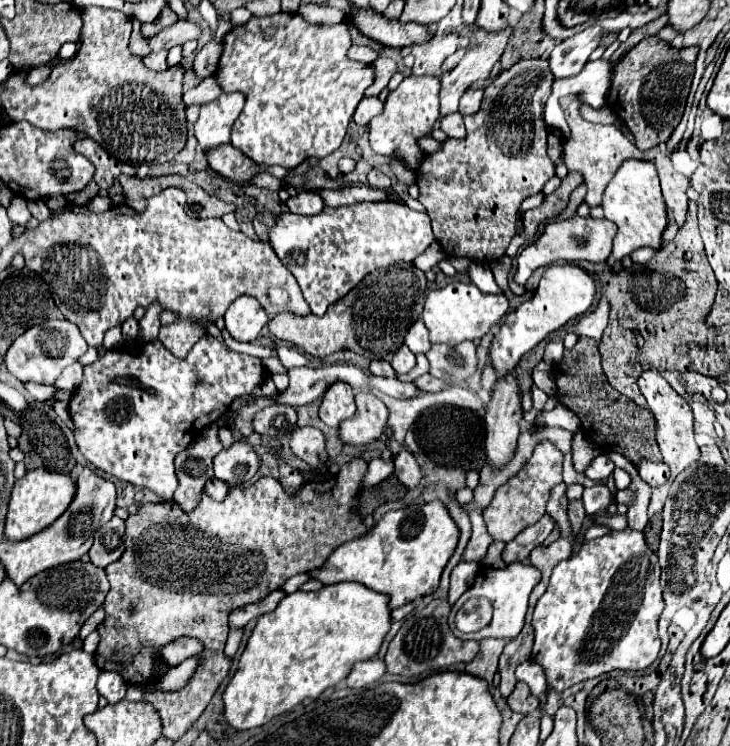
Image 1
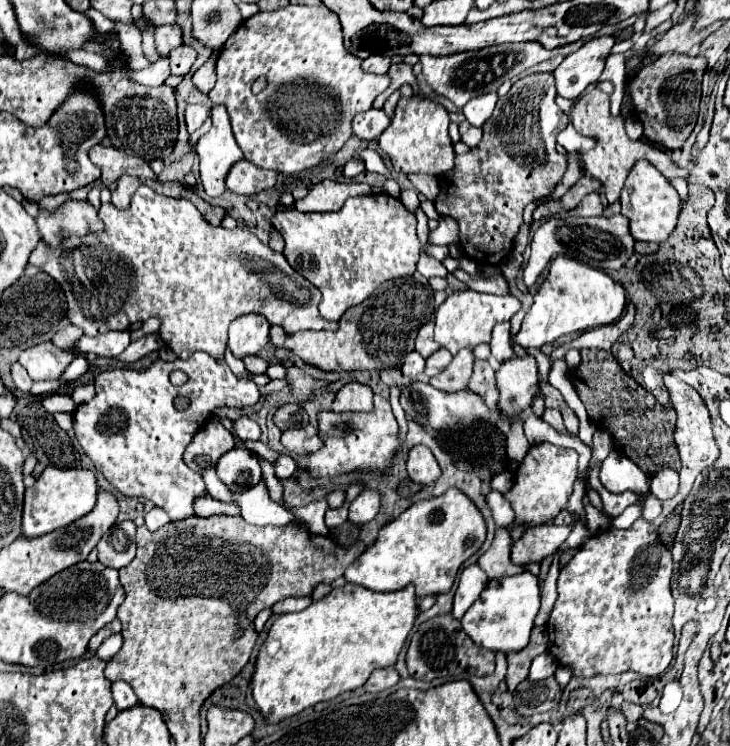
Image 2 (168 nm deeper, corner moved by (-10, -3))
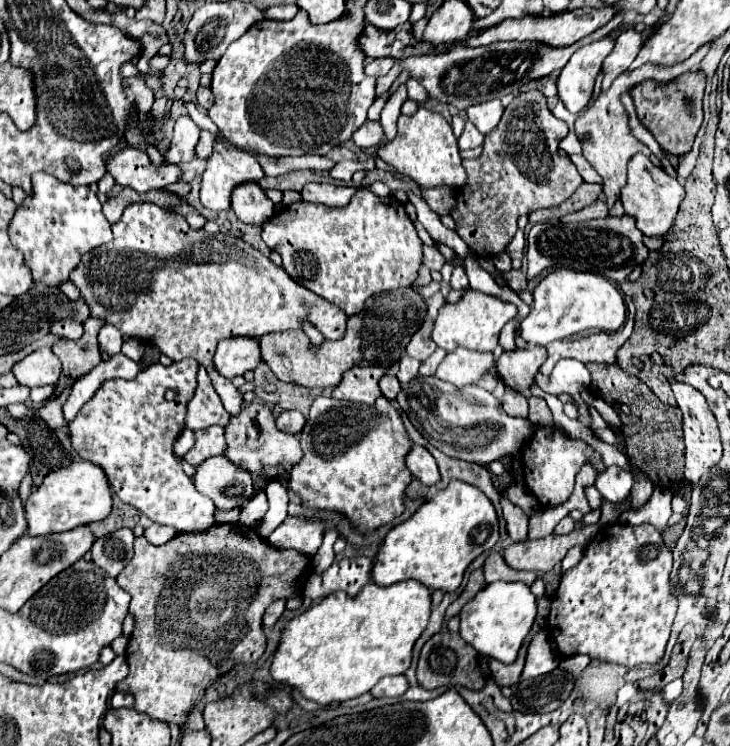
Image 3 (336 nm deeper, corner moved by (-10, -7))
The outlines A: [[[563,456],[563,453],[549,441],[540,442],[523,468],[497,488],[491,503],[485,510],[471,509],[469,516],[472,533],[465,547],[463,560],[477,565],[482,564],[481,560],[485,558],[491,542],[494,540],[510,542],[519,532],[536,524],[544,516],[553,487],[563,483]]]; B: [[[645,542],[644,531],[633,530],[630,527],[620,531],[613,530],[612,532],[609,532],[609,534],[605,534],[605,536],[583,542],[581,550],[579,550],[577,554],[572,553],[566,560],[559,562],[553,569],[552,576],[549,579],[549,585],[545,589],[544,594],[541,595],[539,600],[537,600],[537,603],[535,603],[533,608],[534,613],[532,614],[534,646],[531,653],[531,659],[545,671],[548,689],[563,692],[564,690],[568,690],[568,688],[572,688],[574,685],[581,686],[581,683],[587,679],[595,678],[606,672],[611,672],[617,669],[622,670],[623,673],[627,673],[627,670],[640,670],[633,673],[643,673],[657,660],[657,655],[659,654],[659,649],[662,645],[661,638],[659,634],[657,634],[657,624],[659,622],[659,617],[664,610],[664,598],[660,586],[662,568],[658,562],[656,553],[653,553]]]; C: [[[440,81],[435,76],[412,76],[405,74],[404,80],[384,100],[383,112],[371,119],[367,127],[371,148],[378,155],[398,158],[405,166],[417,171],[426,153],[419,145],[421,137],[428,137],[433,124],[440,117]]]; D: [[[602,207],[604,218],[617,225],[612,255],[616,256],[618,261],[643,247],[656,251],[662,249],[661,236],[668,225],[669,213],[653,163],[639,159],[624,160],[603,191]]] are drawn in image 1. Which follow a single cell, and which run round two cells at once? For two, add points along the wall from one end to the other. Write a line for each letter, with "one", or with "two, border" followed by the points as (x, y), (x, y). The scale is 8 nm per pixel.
A: two, border (482, 511), (484, 524), (493, 540)
B: one
C: one
D: one

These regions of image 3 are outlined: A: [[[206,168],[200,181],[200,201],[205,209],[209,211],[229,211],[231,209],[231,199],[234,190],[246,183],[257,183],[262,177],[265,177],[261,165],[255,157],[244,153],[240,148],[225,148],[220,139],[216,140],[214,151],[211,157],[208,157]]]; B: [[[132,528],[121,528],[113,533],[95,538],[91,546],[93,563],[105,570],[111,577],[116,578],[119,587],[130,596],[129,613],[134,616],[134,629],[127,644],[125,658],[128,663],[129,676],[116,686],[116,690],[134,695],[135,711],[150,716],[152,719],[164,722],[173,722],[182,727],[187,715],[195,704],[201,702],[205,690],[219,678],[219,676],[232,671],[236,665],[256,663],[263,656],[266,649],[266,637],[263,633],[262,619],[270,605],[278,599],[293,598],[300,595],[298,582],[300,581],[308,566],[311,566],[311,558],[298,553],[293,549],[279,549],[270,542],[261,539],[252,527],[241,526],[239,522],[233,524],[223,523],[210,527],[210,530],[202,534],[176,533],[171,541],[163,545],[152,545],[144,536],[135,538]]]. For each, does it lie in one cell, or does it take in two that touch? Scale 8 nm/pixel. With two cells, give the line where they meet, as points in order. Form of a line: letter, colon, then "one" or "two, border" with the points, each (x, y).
A: one
B: two, border (134, 537), (133, 553), (126, 565), (116, 575), (116, 578)

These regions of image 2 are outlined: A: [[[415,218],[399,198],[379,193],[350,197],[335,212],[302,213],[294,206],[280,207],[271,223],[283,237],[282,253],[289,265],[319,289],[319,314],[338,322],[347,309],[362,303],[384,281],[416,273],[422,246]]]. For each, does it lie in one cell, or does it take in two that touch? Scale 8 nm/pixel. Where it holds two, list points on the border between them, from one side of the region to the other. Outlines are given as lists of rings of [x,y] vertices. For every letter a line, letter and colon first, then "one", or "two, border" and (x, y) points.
A: one

